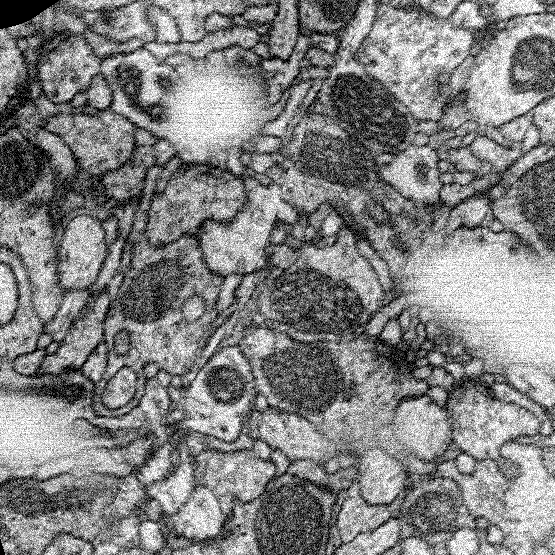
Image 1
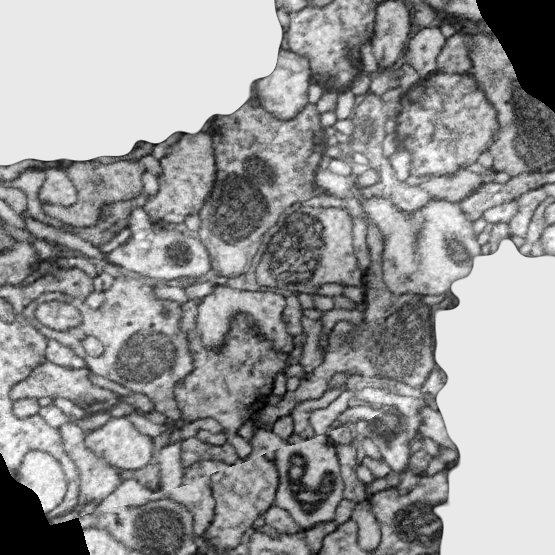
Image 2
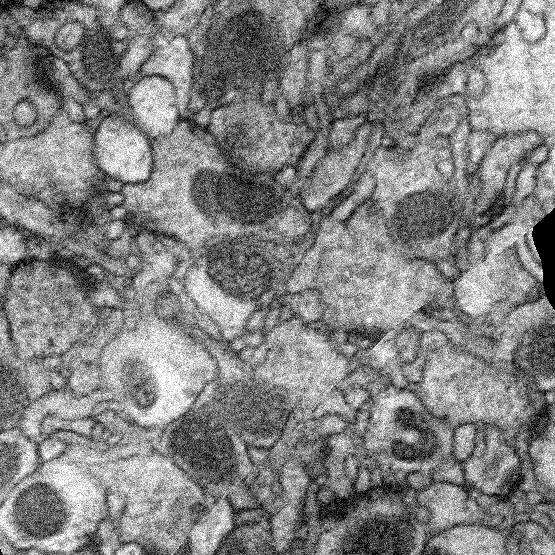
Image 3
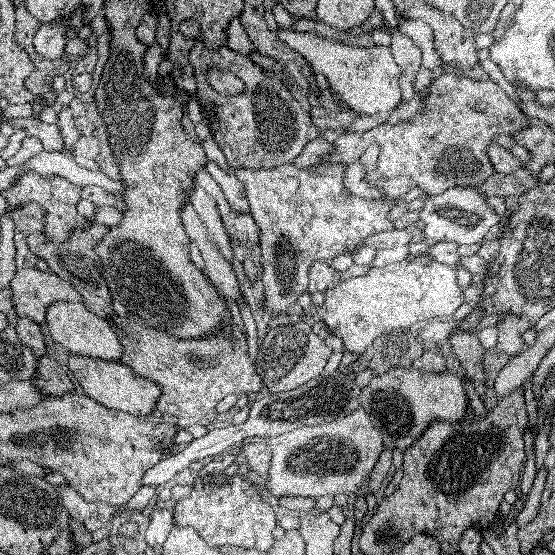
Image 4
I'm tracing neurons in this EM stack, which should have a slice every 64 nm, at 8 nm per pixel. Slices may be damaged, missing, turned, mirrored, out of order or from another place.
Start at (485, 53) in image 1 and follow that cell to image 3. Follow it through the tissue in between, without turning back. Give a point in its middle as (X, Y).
(57, 508)

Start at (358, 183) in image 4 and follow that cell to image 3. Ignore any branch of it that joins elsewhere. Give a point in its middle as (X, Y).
(408, 352)

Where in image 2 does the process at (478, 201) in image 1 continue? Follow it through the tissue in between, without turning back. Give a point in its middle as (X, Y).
(461, 184)

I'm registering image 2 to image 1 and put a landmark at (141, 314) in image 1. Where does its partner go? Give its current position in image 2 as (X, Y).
(129, 351)

